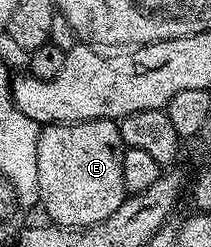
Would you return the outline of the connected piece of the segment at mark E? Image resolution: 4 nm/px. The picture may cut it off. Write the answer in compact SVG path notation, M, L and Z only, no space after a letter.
M114 120L69 121L42 126L37 143L39 201L54 224L84 229L101 223L129 196L121 175L124 143Z

